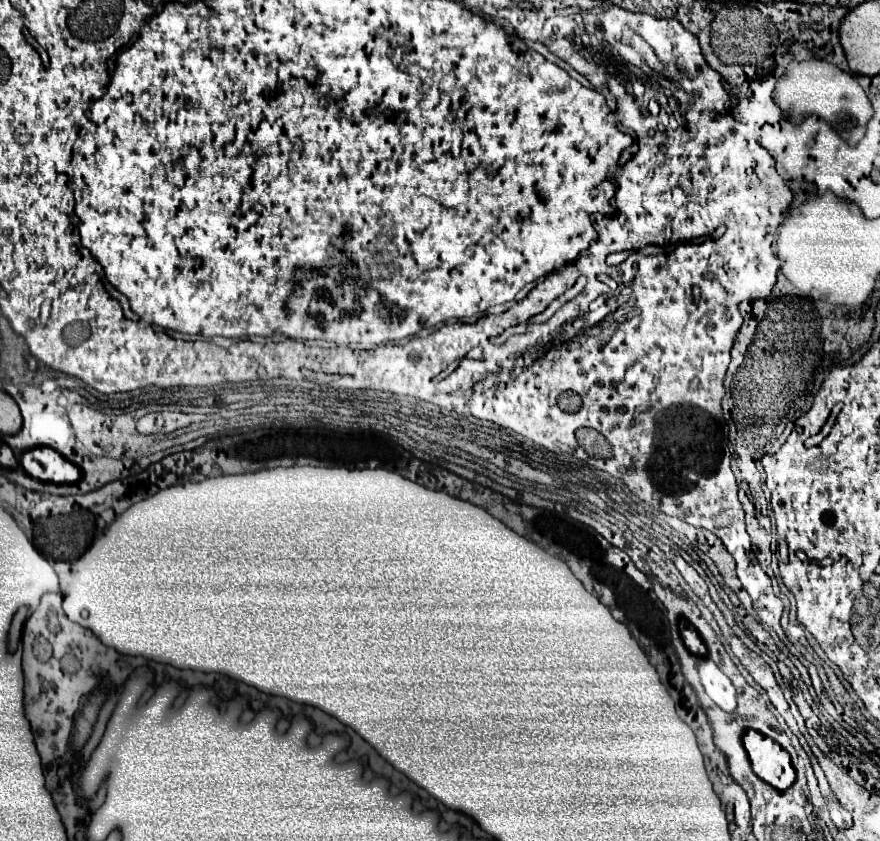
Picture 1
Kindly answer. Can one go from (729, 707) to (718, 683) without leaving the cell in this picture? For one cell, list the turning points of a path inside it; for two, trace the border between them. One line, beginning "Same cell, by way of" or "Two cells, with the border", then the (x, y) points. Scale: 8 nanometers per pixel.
Same cell, by way of (723, 696)

